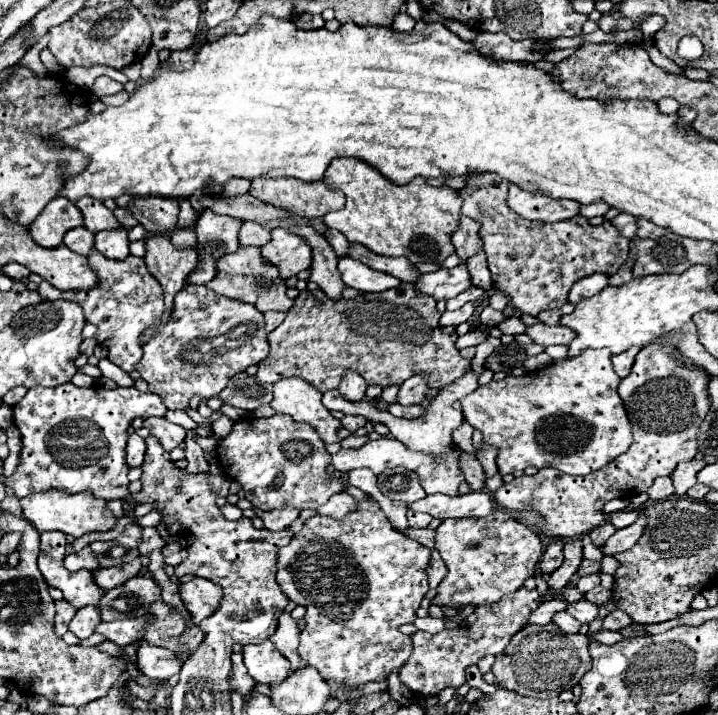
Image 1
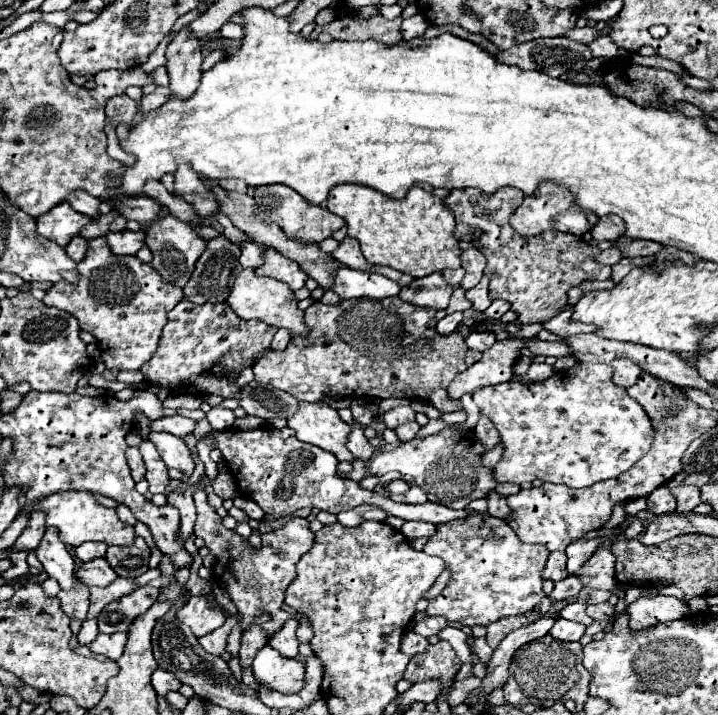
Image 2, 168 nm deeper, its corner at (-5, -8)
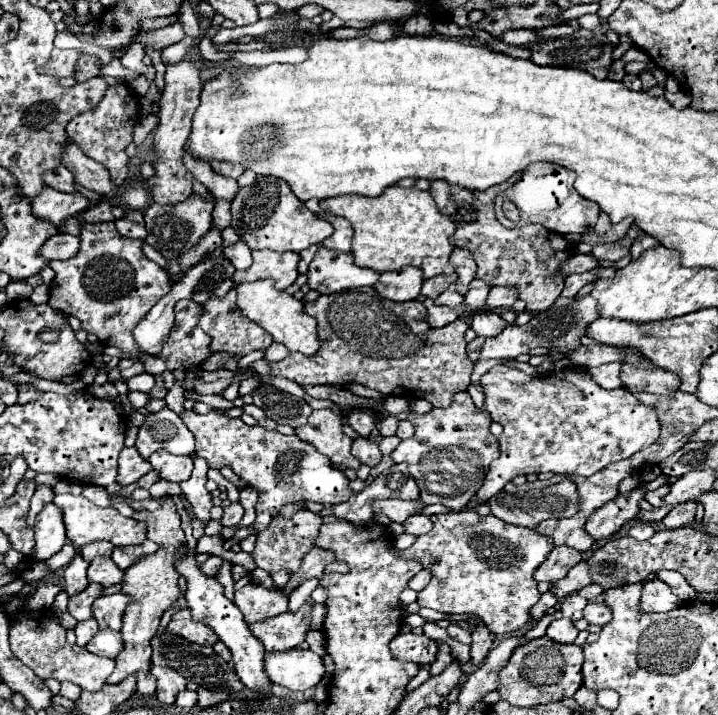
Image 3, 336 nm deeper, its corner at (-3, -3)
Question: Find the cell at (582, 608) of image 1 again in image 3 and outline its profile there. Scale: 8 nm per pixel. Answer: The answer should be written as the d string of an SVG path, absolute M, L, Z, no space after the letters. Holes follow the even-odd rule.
M572 593L572 595L564 597L562 603L560 603L560 611L564 613L564 617L572 619L572 621L582 619L584 607L586 607L586 599L582 599L578 593Z

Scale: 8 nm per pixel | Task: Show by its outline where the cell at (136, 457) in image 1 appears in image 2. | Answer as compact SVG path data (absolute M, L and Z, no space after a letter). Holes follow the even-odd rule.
M128 448L126 450L126 458L128 458L128 466L132 470L132 478L138 482L144 478L146 474L146 468L144 468L144 460L142 460L142 454L138 448Z

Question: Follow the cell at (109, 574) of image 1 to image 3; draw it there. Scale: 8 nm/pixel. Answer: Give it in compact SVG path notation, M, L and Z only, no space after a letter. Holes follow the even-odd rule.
M90 583L84 591L72 595L68 599L68 613L76 619L76 621L84 621L84 619L90 619L92 617L92 601L96 597L100 597L102 593L102 587L98 583Z

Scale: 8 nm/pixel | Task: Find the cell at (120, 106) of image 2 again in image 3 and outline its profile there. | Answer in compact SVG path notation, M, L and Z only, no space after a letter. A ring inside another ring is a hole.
M120 83L120 85L108 87L102 101L92 111L72 117L70 123L66 125L66 133L84 151L84 155L102 163L108 169L112 183L120 187L120 185L124 185L128 171L130 171L124 149L132 143L132 129L134 129L138 117L140 117L138 97L130 91L128 85Z

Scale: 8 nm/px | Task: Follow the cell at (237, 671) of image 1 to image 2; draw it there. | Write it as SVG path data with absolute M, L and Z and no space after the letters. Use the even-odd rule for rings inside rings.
M254 624L254 628L246 630L242 634L242 646L240 646L240 668L250 668L254 656L258 654L258 650L268 642L266 632L262 632L262 628L258 628L258 624Z

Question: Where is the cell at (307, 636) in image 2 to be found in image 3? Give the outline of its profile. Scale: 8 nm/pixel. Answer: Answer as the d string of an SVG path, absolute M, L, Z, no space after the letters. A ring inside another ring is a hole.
M311 630L307 633L305 641L309 645L309 649L323 657L327 652L325 649L325 639L321 631Z

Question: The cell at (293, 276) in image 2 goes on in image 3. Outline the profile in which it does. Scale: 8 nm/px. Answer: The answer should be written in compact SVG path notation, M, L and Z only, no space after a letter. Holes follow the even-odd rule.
M254 251L252 253L252 265L244 271L234 271L232 281L234 285L258 281L258 279L274 279L276 289L290 287L296 277L296 265L298 265L298 253L276 253L276 251Z

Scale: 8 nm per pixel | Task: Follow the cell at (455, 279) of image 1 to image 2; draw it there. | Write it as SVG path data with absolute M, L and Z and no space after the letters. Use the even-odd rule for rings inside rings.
M436 272L424 278L416 278L412 284L404 286L398 296L416 306L424 306L432 310L446 310L450 304L450 296L456 288L460 286L450 286L444 280L444 276Z

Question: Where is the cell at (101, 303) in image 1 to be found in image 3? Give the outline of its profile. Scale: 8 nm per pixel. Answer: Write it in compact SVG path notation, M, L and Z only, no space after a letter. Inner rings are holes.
M84 223L80 227L80 249L72 259L52 261L56 271L50 283L50 305L80 319L88 333L94 333L102 345L118 347L128 355L138 355L132 339L136 323L152 309L160 297L170 291L168 273L142 253L140 239L122 237L114 223Z

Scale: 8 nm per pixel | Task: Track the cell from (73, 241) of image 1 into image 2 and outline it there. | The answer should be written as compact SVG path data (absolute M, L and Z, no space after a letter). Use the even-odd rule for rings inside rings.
M74 236L70 240L70 244L66 246L66 254L74 260L74 262L80 262L86 254L86 246L88 246L88 240L84 236Z

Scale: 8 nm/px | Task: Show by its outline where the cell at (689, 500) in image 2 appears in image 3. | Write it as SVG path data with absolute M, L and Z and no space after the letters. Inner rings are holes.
M682 503L680 507L674 507L668 517L662 519L666 529L678 529L678 527L686 527L694 521L696 515L696 505L694 503Z

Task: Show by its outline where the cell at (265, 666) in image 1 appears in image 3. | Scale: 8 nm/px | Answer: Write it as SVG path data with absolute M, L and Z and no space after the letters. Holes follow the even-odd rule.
M290 649L282 653L268 653L264 661L268 679L290 691L306 691L314 687L326 673L322 657L310 649Z

